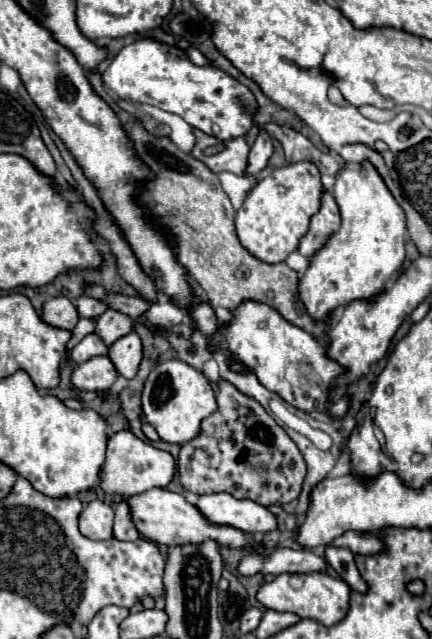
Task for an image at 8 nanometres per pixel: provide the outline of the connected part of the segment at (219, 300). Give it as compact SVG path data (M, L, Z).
M128 123L126 131L134 143L138 157L156 173L156 179L146 183L140 201L146 205L150 215L174 235L180 263L206 291L208 301L216 309L226 309L228 313L244 301L266 303L292 325L328 343L330 317L316 321L304 311L298 297L298 273L284 261L270 265L256 259L238 241L238 235L234 231L236 209L224 193L218 175L192 155L176 149L170 139L150 135L140 123Z

